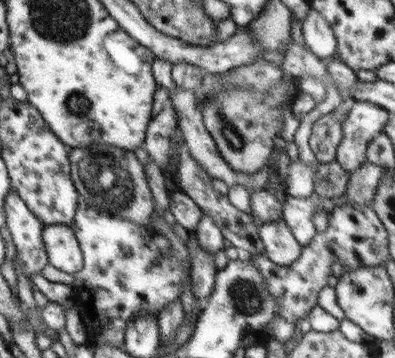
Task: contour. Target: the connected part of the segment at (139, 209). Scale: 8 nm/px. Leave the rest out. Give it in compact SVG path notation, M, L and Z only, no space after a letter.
M92 144L87 149L69 149L70 175L75 188L87 205L109 217L134 221L148 226L155 203L144 166L133 151L117 148L110 144Z

